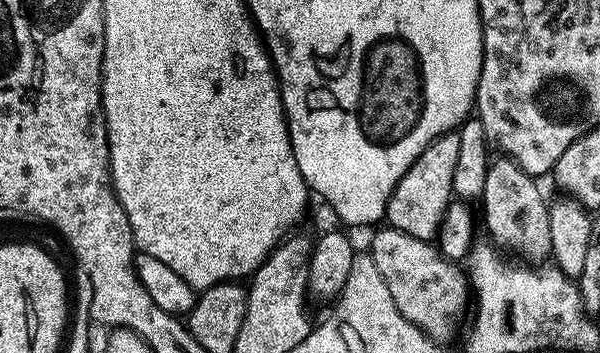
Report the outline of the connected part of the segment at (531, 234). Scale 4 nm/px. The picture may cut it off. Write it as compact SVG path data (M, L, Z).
M498 157L486 169L484 189L480 196L482 215L486 218L486 231L495 239L499 248L507 247L514 255L522 259L531 259L541 264L552 249L552 233L548 233L547 200L542 200L542 191L538 188L539 180L524 173L517 163L509 157Z

